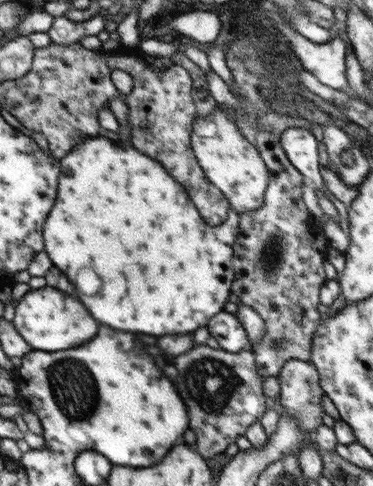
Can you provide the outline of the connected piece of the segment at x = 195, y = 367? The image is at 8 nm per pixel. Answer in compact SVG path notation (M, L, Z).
M197 345L176 356L174 366L180 372L174 384L178 384L176 390L188 406L189 429L196 434L196 450L204 458L224 453L228 445L236 443L237 438L251 424L259 421L267 409L264 378L258 372L254 353L249 348L230 353L220 348Z

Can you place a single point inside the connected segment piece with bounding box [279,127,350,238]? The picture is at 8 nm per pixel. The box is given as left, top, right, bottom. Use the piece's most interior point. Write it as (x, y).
(301, 147)

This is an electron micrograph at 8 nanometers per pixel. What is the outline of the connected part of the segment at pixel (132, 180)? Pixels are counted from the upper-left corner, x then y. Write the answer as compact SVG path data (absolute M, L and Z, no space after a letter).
M95 135L81 139L66 156L60 159L59 165L58 198L44 224L44 250L48 252L54 266L58 266L72 280L72 284L76 288L76 296L84 302L84 306L90 310L90 314L98 322L108 324L116 330L142 332L142 334L152 334L152 336L186 334L186 332L193 334L200 326L206 327L210 318L224 311L224 305L233 299L231 286L235 274L231 262L233 244L238 236L241 221L241 216L234 209L229 207L227 219L222 225L212 227L206 224L196 206L190 202L186 190L182 190L182 185L178 184L173 176L170 176L169 171L161 162L150 158L128 143L113 141L105 136Z

